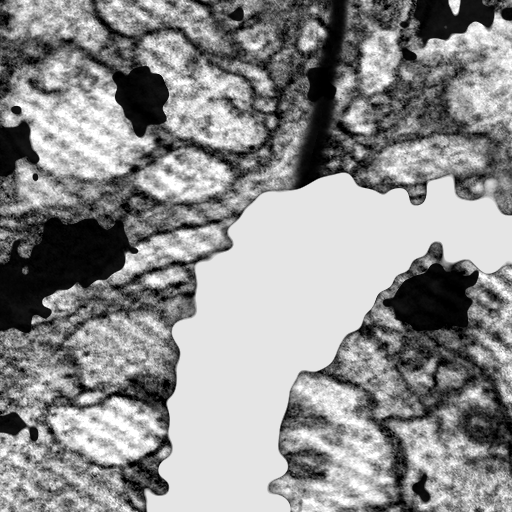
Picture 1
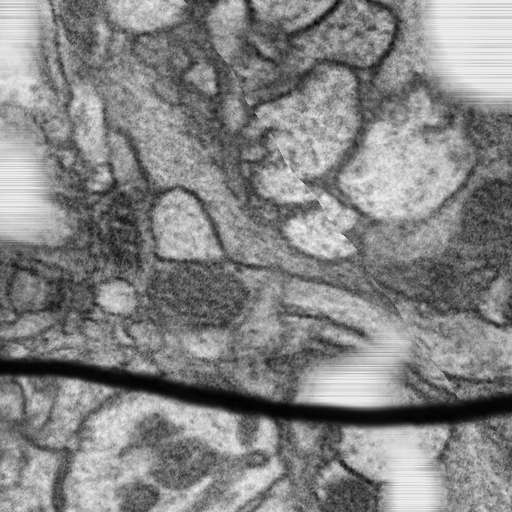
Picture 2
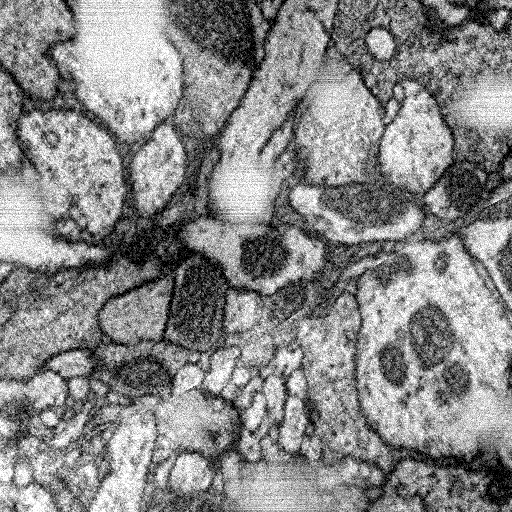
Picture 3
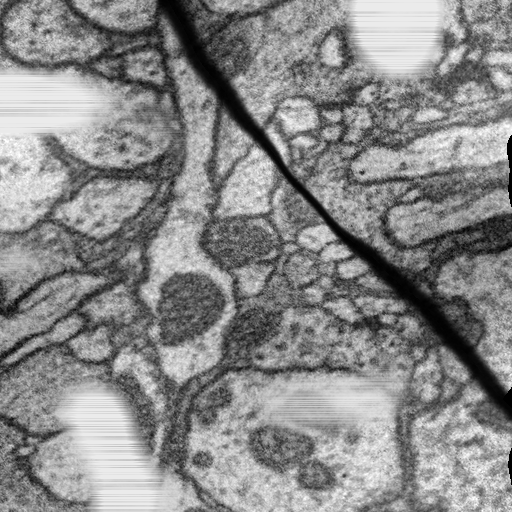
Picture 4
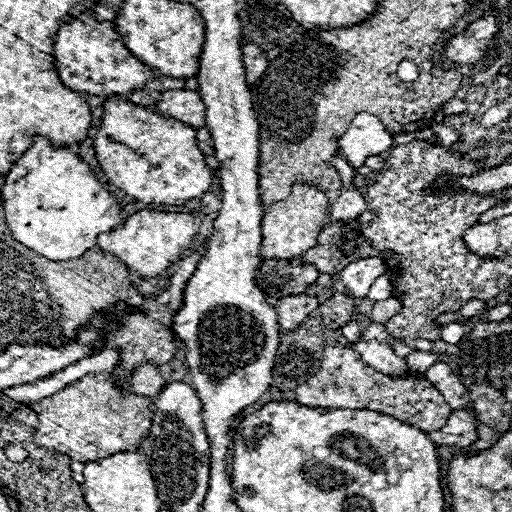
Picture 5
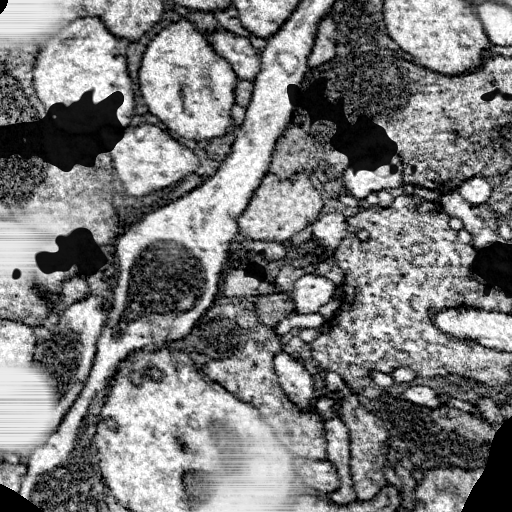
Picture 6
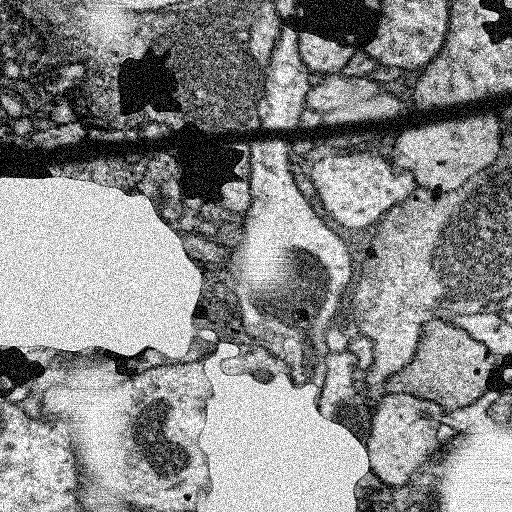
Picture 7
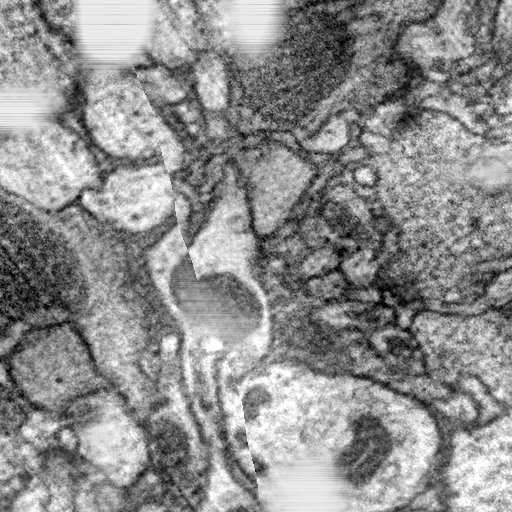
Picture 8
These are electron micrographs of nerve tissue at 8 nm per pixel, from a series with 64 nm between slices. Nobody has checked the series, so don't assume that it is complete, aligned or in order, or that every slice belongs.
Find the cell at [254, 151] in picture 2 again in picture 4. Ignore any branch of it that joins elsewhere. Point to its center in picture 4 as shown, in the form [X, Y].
[166, 106]

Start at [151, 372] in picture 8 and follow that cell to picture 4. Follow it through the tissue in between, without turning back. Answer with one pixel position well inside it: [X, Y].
[88, 348]

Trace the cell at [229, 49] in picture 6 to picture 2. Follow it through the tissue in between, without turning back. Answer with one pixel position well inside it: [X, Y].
[250, 74]

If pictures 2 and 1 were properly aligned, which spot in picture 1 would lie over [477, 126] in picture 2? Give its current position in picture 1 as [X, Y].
[3, 90]

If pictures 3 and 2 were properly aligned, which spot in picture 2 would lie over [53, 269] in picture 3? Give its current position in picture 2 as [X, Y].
[217, 136]

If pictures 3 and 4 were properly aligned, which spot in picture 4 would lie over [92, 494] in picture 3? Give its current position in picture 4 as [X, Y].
[418, 129]

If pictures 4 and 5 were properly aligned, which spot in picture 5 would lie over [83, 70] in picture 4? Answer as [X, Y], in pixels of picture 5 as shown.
[130, 102]

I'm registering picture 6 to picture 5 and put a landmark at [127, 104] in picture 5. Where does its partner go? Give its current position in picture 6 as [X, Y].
[195, 24]

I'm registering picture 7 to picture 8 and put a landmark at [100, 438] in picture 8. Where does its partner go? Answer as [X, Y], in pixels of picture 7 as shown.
[413, 438]

